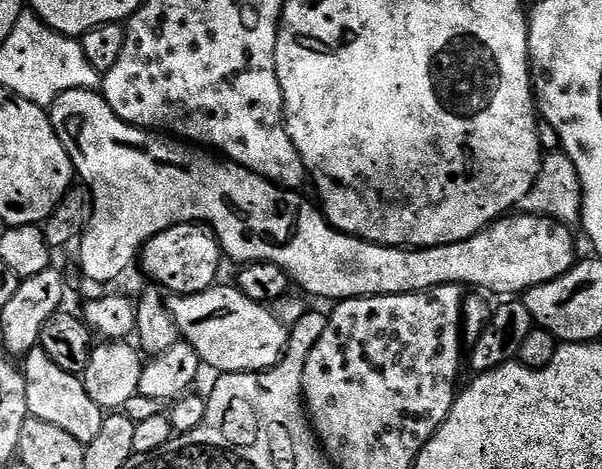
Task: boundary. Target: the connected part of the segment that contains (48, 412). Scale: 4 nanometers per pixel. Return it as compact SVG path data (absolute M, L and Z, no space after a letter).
M38 345L23 356L22 370L26 381L26 405L31 418L50 421L50 425L58 425L58 429L70 433L70 437L85 445L98 437L106 411L92 400L90 393L86 393L81 376L58 369L58 365L54 365Z

